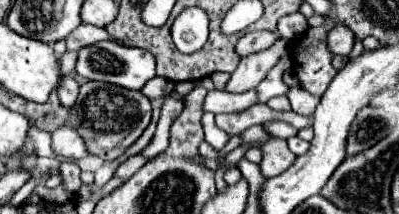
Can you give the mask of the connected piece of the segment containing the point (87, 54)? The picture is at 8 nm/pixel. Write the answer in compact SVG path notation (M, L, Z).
M101 40L97 44L91 44L79 50L77 74L89 80L101 80L101 82L125 86L129 90L141 90L143 84L155 76L155 58L147 50L127 48L111 40Z

